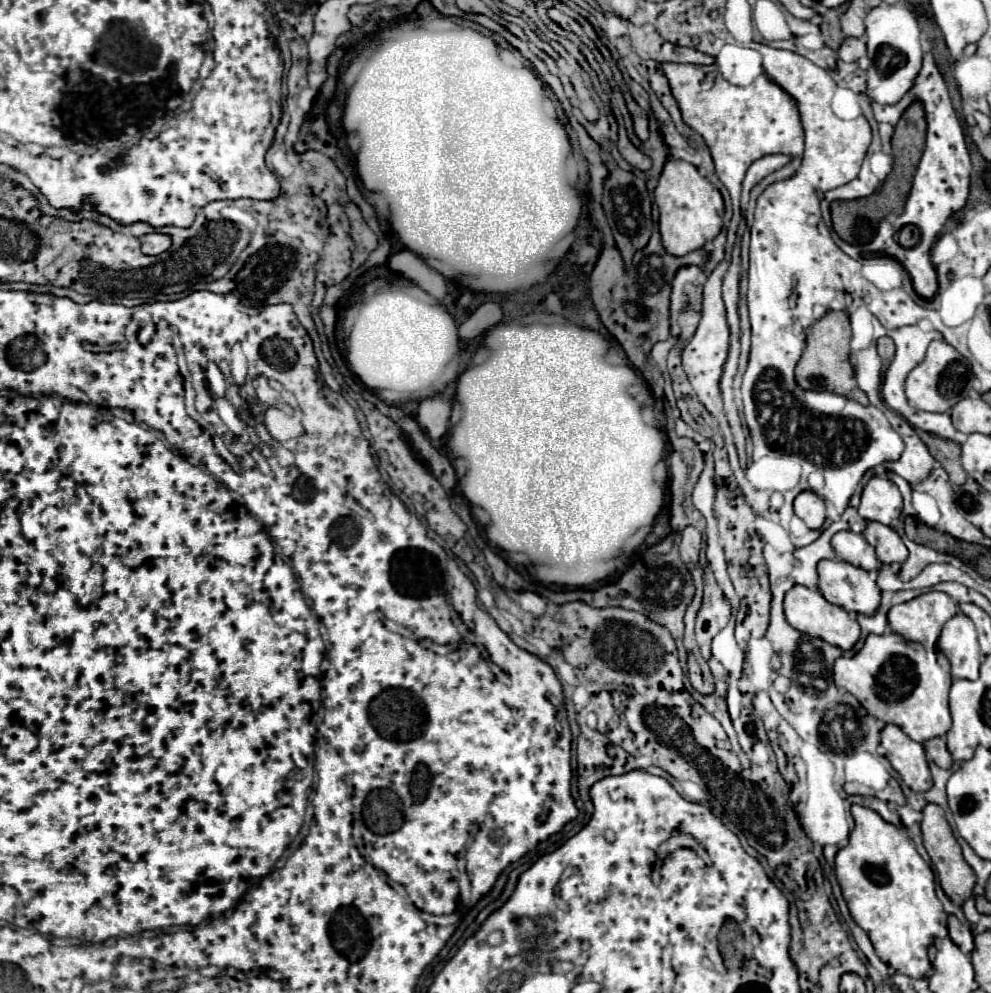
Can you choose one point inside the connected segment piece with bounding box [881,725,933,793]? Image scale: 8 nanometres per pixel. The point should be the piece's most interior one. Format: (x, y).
(907, 756)

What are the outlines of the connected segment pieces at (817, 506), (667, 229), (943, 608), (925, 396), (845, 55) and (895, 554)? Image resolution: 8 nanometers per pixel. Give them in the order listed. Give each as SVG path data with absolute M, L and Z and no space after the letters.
M801 491L795 497L795 515L805 521L809 529L821 529L825 523L825 503L813 491Z
M669 159L661 179L655 189L655 203L659 205L661 217L659 217L659 231L663 239L663 247L669 255L683 257L695 249L701 249L709 239L715 239L721 233L723 227L723 197L719 189L709 183L703 175L699 175L697 167L679 161Z
M927 591L919 597L889 609L891 631L903 635L907 641L921 643L929 653L935 651L943 625L959 613L959 605L939 591Z
M931 341L925 359L907 375L905 381L905 395L911 407L921 411L945 413L955 403L967 397L967 381L969 381L969 363L967 359L953 349L945 341Z
M847 37L843 43L841 43L841 47L839 47L839 57L845 61L845 63L853 63L853 61L857 61L859 57L863 57L865 53L867 53L867 49L865 49L865 41L863 39L851 39L851 37Z
M871 521L867 523L863 537L875 547L881 563L903 563L907 559L907 547L891 527Z

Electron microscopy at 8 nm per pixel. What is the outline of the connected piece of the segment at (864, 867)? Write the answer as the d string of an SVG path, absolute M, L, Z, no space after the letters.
M853 805L851 813L855 819L855 827L851 831L849 845L839 849L835 857L835 874L843 889L843 897L849 905L851 917L869 935L877 957L883 963L907 977L925 977L931 971L929 947L933 939L948 936L947 913L943 911L943 905L935 895L935 875L917 853L913 841L907 837L907 831L903 827L887 823L877 811L861 805Z

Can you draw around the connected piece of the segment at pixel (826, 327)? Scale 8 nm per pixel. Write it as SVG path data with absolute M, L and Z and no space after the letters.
M827 311L821 319L817 319L807 331L807 347L795 367L797 383L803 389L811 391L835 393L835 387L839 387L839 391L847 391L849 341L851 341L851 325L849 315L845 311Z

